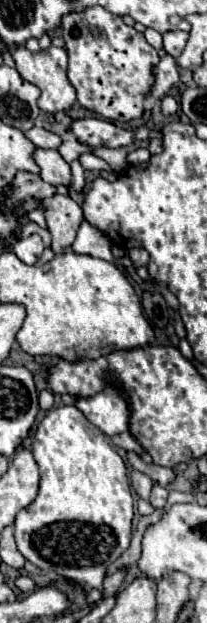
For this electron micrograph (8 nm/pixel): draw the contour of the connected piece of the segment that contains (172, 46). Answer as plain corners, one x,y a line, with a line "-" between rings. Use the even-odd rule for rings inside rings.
173,30
173,32
163,34
163,50
173,58
177,58
183,52
185,42
187,42
187,32

